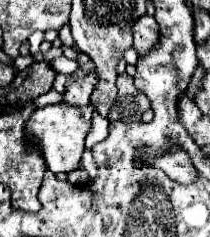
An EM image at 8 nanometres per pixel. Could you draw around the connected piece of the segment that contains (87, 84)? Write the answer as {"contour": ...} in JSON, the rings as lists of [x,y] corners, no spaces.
{"contour":[[[90,72],[90,74],[86,74],[84,78],[74,80],[74,82],[64,90],[64,100],[62,100],[62,102],[70,104],[70,106],[86,106],[88,100],[90,100],[90,94],[92,94],[92,90],[94,90],[94,86],[96,86],[96,74]]]}

